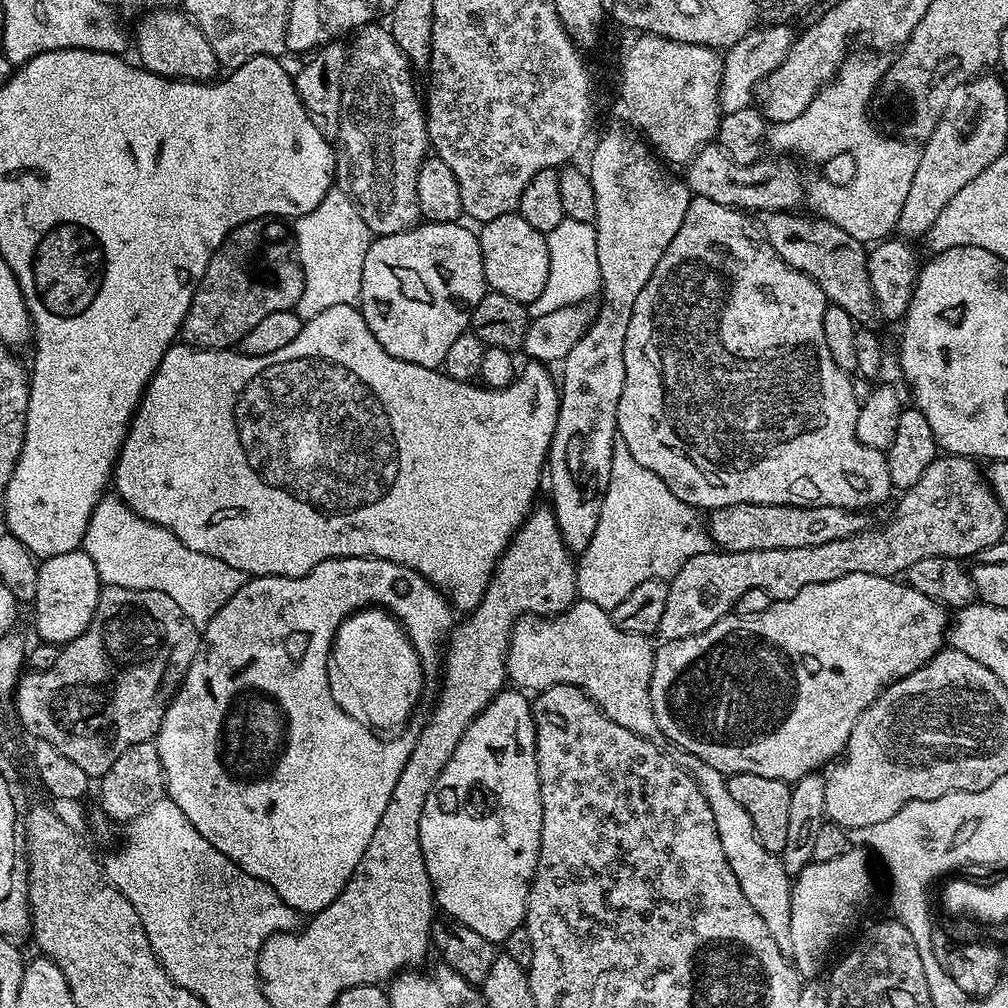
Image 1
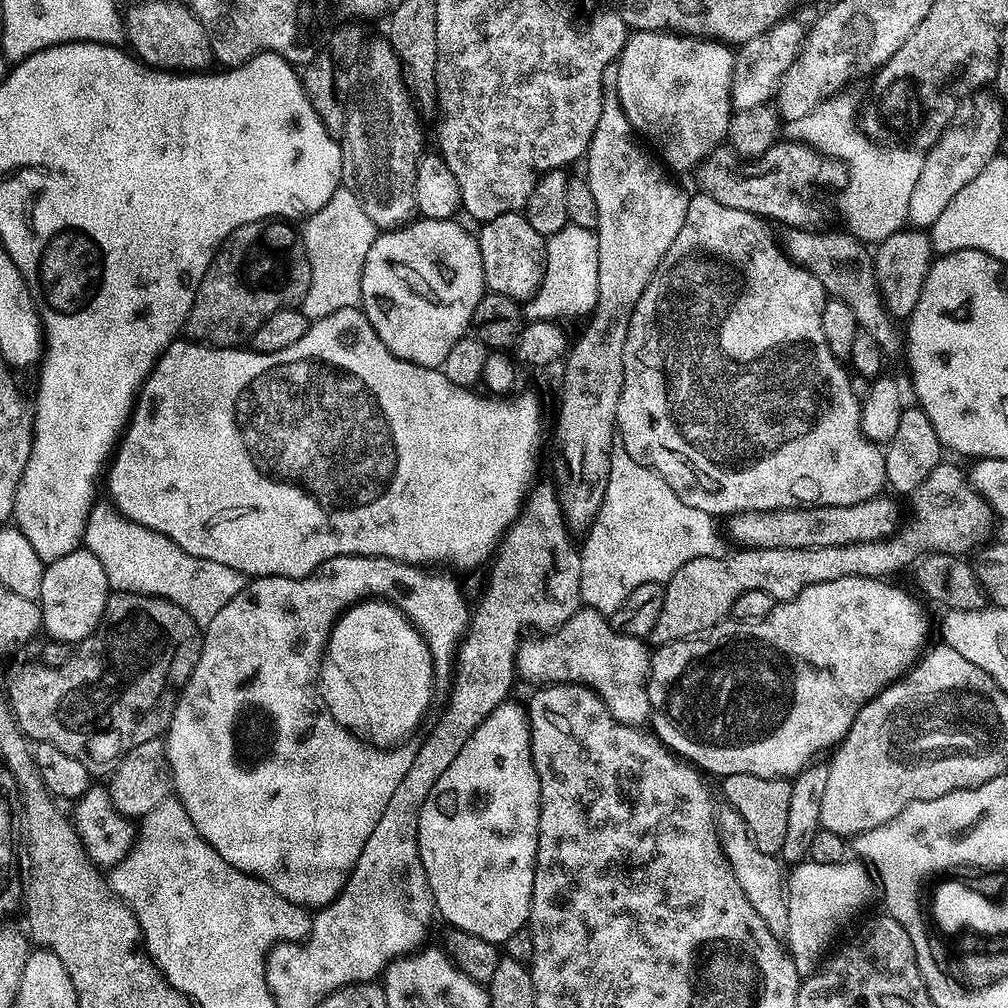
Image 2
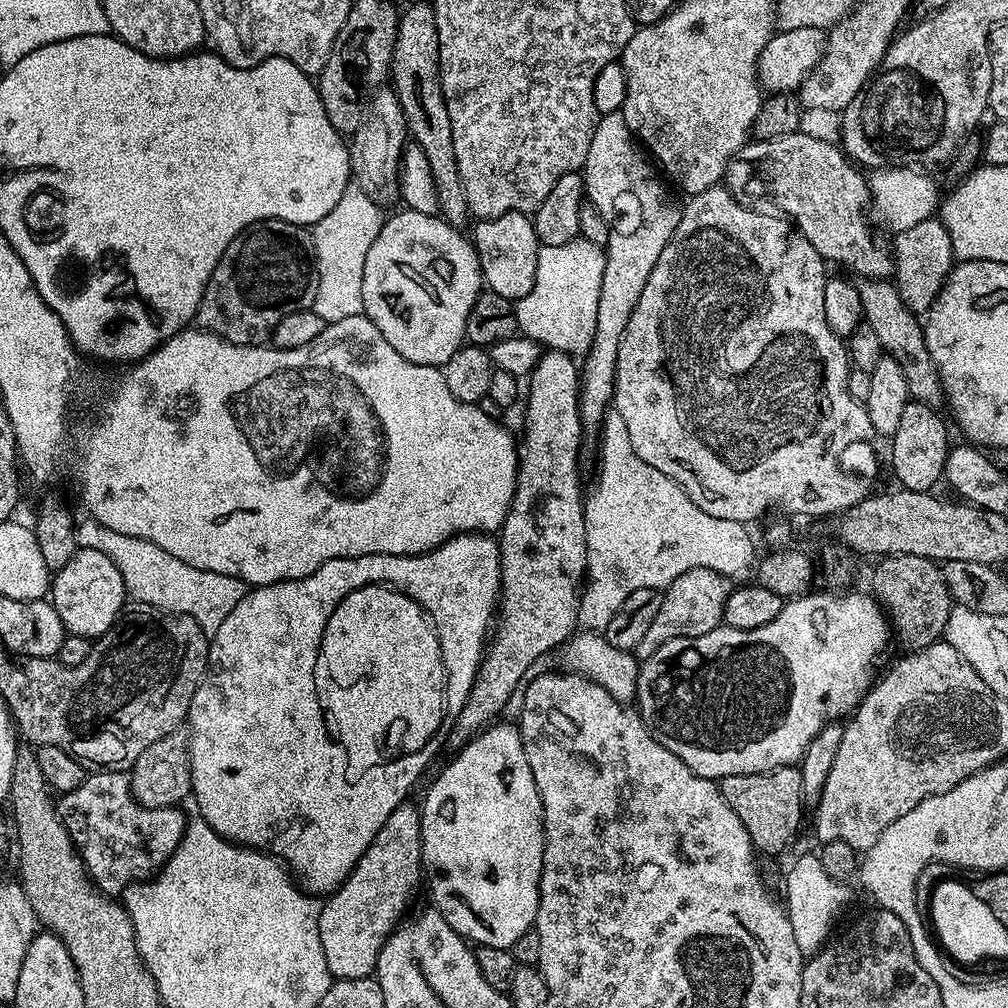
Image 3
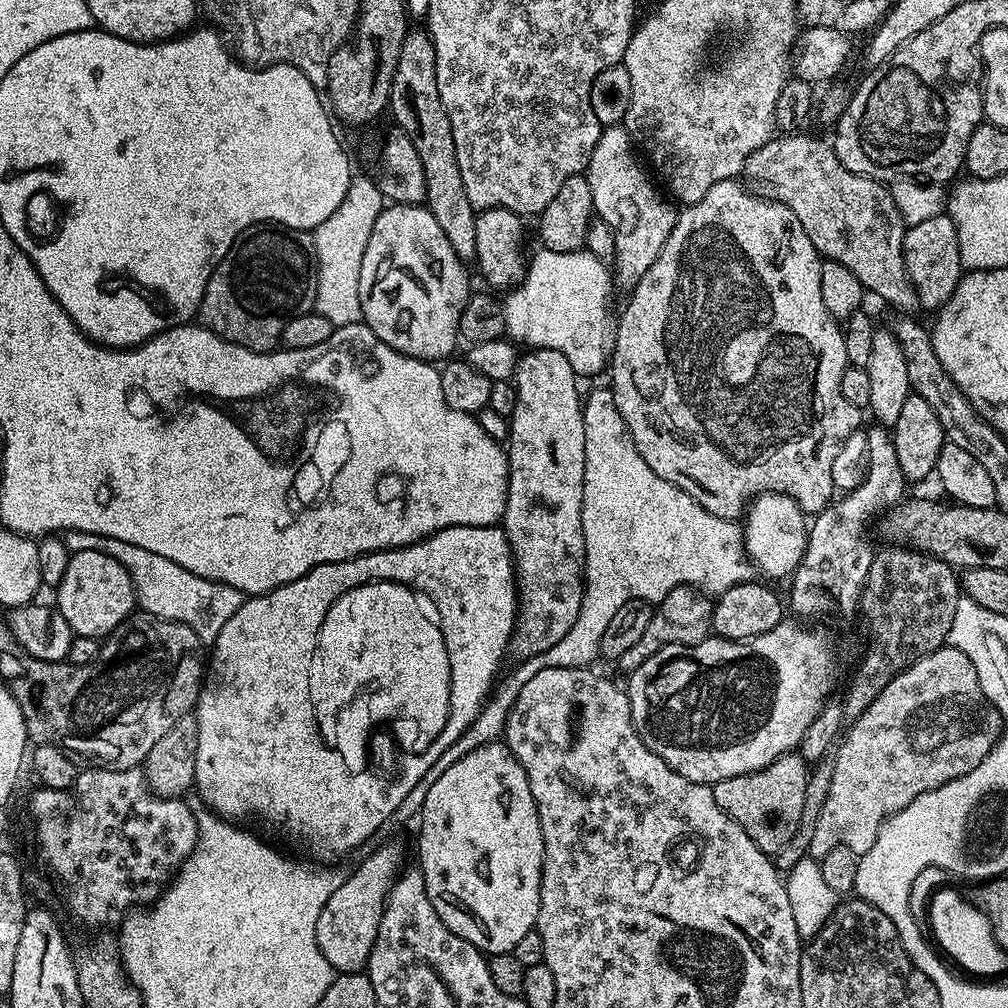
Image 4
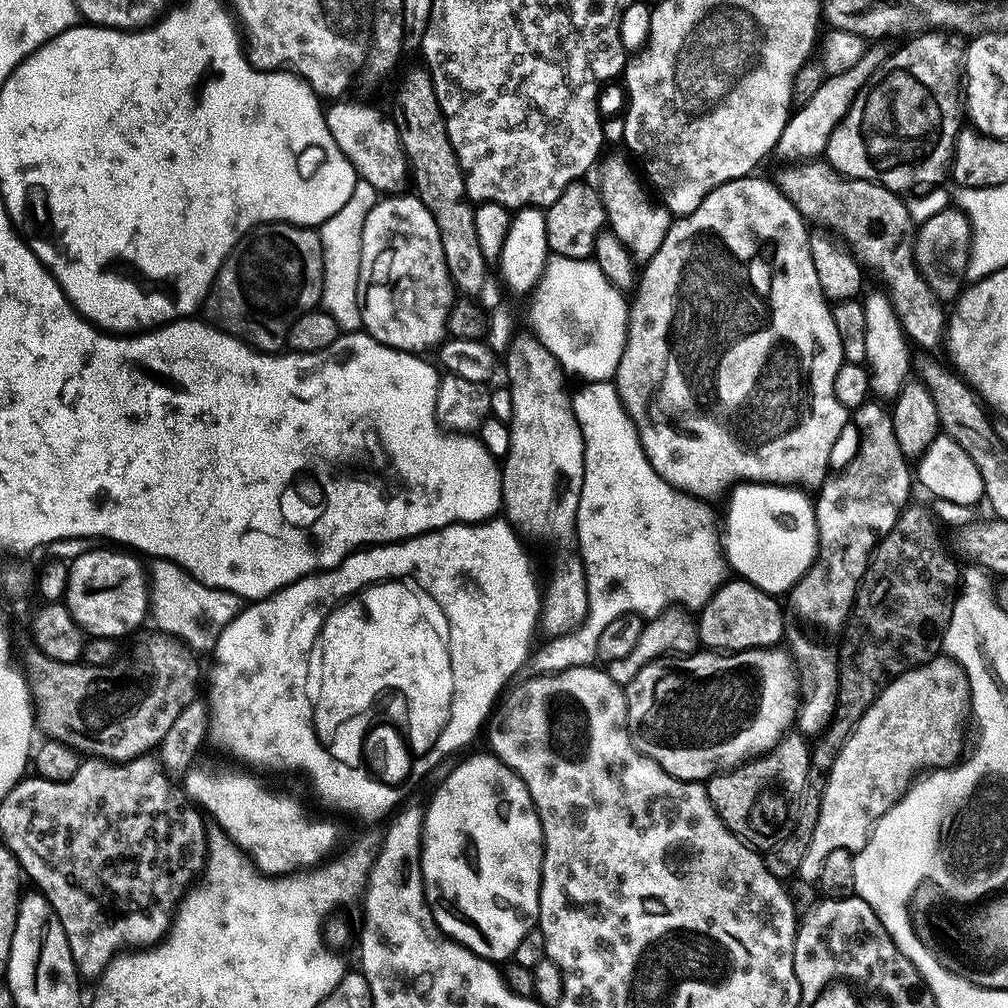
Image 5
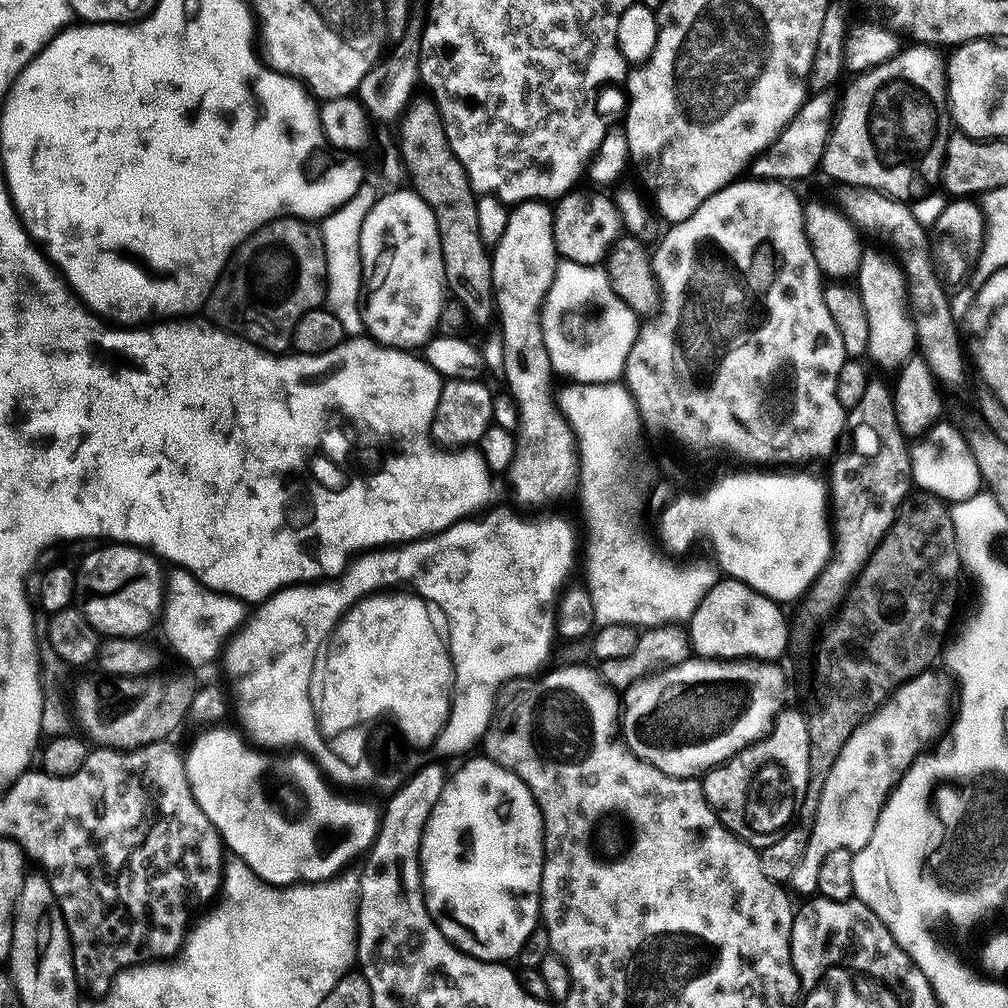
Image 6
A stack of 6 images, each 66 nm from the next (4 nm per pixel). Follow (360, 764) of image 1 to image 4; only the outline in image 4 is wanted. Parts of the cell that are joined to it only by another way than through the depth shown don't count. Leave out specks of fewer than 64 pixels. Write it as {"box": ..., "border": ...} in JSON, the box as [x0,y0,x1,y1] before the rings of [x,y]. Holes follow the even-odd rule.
{"box":[194,526,518,862],"border":[[[454,526],[453,528],[444,528],[424,540],[419,540],[417,544],[408,544],[405,548],[387,548],[381,552],[364,552],[360,556],[346,558],[342,562],[330,562],[322,566],[314,566],[314,570],[310,570],[302,578],[298,578],[294,582],[286,582],[269,592],[249,595],[245,599],[244,605],[234,614],[234,618],[230,618],[230,622],[226,622],[226,626],[222,626],[218,638],[211,645],[210,659],[206,664],[206,675],[200,689],[200,697],[196,699],[194,715],[198,722],[198,750],[194,762],[194,774],[196,775],[194,792],[197,792],[204,799],[201,800],[203,807],[212,809],[216,815],[223,818],[257,816],[258,819],[265,820],[266,823],[273,824],[276,828],[281,828],[286,835],[301,840],[317,856],[313,857],[320,862],[336,862],[339,856],[344,856],[347,852],[362,847],[383,824],[384,826],[387,825],[391,814],[398,809],[406,794],[417,783],[418,778],[421,778],[422,774],[437,761],[438,756],[467,730],[467,726],[464,724],[446,724],[446,726],[442,726],[442,734],[438,734],[438,738],[434,738],[434,742],[430,742],[430,746],[426,746],[426,750],[413,752],[408,755],[405,761],[402,761],[398,769],[398,778],[392,781],[387,781],[386,778],[377,778],[376,775],[350,774],[350,770],[342,762],[342,758],[338,754],[326,750],[326,746],[320,737],[320,727],[316,725],[316,711],[310,698],[310,662],[314,654],[318,630],[322,626],[330,606],[334,606],[334,602],[338,602],[338,598],[342,598],[342,594],[346,594],[363,584],[381,580],[401,581],[415,591],[425,592],[432,599],[440,615],[440,625],[444,631],[444,641],[446,642],[446,654],[450,660],[497,660],[501,665],[505,663],[510,652],[512,631],[516,628],[516,614],[518,611],[516,574],[508,539],[504,537],[504,529],[500,526],[489,526],[487,528]]]}

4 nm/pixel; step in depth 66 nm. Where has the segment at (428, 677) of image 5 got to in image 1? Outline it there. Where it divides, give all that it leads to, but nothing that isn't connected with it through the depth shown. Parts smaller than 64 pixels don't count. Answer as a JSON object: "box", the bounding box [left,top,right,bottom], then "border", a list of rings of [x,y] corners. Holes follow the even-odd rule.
{"box":[328,608,424,730],"border":[[[365,608],[348,616],[336,632],[328,665],[328,685],[334,702],[348,716],[367,722],[376,730],[384,730],[380,728],[400,730],[403,729],[400,727],[411,718],[412,711],[416,708],[416,699],[424,688],[424,668],[420,663],[422,657],[400,621],[383,608]]]}

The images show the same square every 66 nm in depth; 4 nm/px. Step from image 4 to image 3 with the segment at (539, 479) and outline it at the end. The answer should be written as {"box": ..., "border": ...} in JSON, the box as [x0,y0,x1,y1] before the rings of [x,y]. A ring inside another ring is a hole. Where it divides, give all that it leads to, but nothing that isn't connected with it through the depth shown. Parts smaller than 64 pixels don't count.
{"box":[448,350,588,750],"border":[[[548,350],[541,355],[540,361],[532,367],[530,375],[526,380],[526,400],[528,396],[528,409],[524,412],[524,433],[519,433],[518,436],[518,459],[516,461],[516,489],[514,490],[514,498],[512,499],[512,505],[510,510],[506,514],[504,524],[498,529],[498,543],[500,545],[500,599],[498,601],[498,619],[494,624],[494,631],[490,636],[490,643],[486,648],[486,655],[480,662],[480,669],[476,672],[474,678],[474,686],[470,690],[470,694],[466,698],[466,702],[461,704],[460,711],[455,713],[454,720],[456,725],[452,728],[452,733],[448,736],[448,744],[452,747],[452,750],[459,750],[478,732],[481,728],[487,727],[493,720],[491,720],[498,712],[502,711],[511,700],[512,695],[517,695],[518,689],[521,687],[522,681],[529,675],[528,667],[535,662],[539,656],[544,656],[547,652],[552,652],[556,647],[559,649],[561,646],[567,645],[568,641],[572,639],[574,633],[578,628],[578,610],[580,609],[580,593],[582,591],[582,585],[586,579],[586,573],[588,571],[588,559],[586,558],[586,526],[584,525],[584,500],[582,499],[582,492],[580,496],[580,436],[582,437],[582,425],[580,423],[580,408],[579,408],[579,385],[580,385],[580,373],[578,371],[578,364],[573,357],[569,356],[567,352],[558,352],[555,350]]]}

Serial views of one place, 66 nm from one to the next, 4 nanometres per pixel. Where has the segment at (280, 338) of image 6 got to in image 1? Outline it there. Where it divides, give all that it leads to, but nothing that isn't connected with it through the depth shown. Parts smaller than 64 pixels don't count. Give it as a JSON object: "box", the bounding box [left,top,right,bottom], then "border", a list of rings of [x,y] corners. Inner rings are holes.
{"box":[180,216,304,350],"border":[[[262,216],[258,220],[248,220],[245,224],[240,224],[234,231],[227,236],[222,242],[222,246],[218,246],[212,253],[210,262],[206,266],[206,274],[202,274],[202,282],[198,282],[198,286],[194,290],[194,298],[190,302],[190,310],[186,310],[186,318],[184,324],[180,328],[180,336],[183,343],[193,348],[211,348],[213,350],[228,350],[233,346],[239,345],[242,338],[246,338],[246,334],[250,334],[250,330],[254,330],[254,326],[258,326],[258,322],[262,322],[262,318],[266,318],[266,314],[274,314],[275,312],[291,312],[296,307],[298,298],[302,298],[302,290],[304,289],[304,272],[300,268],[300,261],[294,251],[294,240],[284,229],[285,221],[280,218],[271,216]]]}

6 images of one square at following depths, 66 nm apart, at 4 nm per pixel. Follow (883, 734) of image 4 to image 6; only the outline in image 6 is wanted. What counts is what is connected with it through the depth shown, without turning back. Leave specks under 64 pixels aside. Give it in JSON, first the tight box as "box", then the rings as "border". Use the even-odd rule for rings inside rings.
{"box":[790,670,954,894],"border":[[[929,670],[919,672],[918,675],[912,676],[904,684],[900,685],[868,719],[863,720],[854,730],[854,734],[850,734],[850,738],[846,742],[846,746],[842,746],[842,754],[838,754],[838,758],[834,762],[834,766],[830,770],[830,774],[826,778],[826,782],[822,786],[822,798],[818,798],[818,802],[814,806],[816,817],[810,820],[810,842],[806,842],[806,854],[802,854],[802,862],[798,862],[798,870],[794,870],[790,881],[790,888],[793,893],[808,892],[804,894],[812,894],[816,892],[816,879],[818,878],[818,866],[822,866],[822,858],[826,858],[826,854],[830,854],[830,850],[850,850],[855,854],[862,846],[866,846],[866,842],[870,842],[870,834],[874,834],[874,826],[878,822],[880,812],[884,809],[884,803],[888,801],[888,796],[892,793],[893,788],[899,784],[900,779],[907,772],[909,766],[916,763],[918,757],[925,751],[927,744],[932,744],[940,735],[947,733],[950,728],[950,717],[954,712],[954,684],[948,681],[949,673],[936,672],[937,670]]]}

